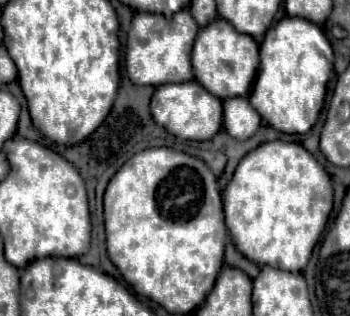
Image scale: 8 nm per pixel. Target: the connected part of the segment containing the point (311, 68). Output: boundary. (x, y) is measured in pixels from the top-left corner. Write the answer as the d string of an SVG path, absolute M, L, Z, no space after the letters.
M294 16L282 18L266 32L260 44L260 70L250 94L250 104L274 130L306 134L316 124L324 106L332 60L332 46L318 24Z

